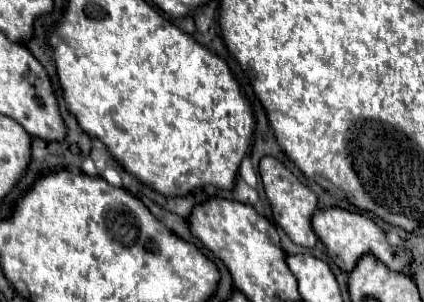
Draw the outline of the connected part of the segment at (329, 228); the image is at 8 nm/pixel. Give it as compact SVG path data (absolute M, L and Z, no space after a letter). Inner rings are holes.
M327 207L327 209L321 209L315 213L313 229L315 229L317 237L321 239L321 243L327 245L329 257L337 263L339 269L343 269L347 273L357 265L357 261L363 255L375 255L377 259L381 259L383 263L389 265L391 245L385 237L385 231L373 219L369 219L365 215L351 213L347 209L339 209L339 207Z

